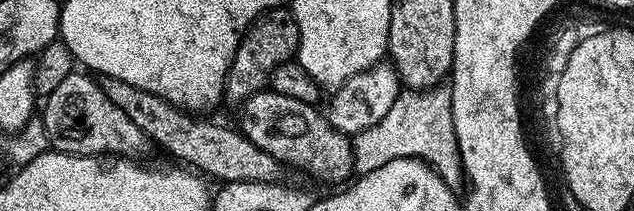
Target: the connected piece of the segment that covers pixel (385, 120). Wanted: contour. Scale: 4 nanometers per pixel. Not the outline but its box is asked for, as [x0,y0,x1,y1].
[351,83,465,191]

